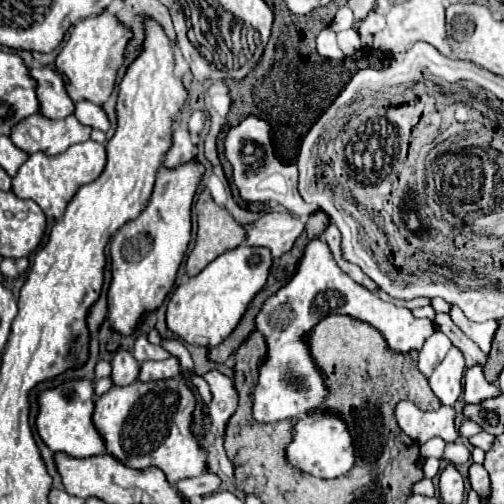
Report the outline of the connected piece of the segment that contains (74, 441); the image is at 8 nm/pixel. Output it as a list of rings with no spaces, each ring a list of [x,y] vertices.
[[[70,381],[60,387],[48,389],[40,393],[40,413],[36,417],[36,427],[42,441],[54,451],[64,453],[68,457],[86,459],[94,455],[102,455],[106,451],[104,439],[92,423],[94,413],[94,387],[90,381]]]

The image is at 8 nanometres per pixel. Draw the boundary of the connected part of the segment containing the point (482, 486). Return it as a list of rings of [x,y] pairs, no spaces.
[[[474,463],[470,467],[470,485],[478,493],[478,497],[482,497],[480,501],[486,501],[486,495],[490,495],[490,477],[482,465]]]

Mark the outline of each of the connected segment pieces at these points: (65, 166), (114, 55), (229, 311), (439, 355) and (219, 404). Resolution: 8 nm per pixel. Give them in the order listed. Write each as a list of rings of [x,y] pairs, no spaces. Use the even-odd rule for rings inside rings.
[[[92,139],[86,143],[72,145],[68,151],[54,155],[54,157],[42,155],[42,153],[32,153],[28,157],[28,161],[20,167],[18,175],[12,179],[12,191],[20,199],[36,201],[48,219],[60,219],[64,215],[70,199],[76,195],[76,191],[82,185],[94,181],[104,171],[104,165],[106,165],[106,149],[104,149],[104,145],[100,145]]]
[[[104,9],[102,13],[98,13],[94,17],[86,17],[82,21],[78,21],[74,25],[68,41],[60,49],[60,53],[56,57],[56,69],[64,77],[68,95],[74,101],[78,101],[74,115],[78,117],[78,121],[82,125],[90,125],[94,129],[108,131],[110,121],[108,121],[106,111],[100,105],[106,103],[106,99],[114,91],[116,75],[124,63],[124,51],[126,51],[126,45],[130,39],[132,39],[132,31],[124,23],[118,23],[116,15],[112,15],[108,9]]]
[[[240,245],[222,253],[172,293],[166,309],[168,329],[190,345],[216,347],[240,323],[250,299],[254,299],[254,295],[264,287],[270,267],[272,255],[266,247]]]
[[[434,331],[426,339],[426,343],[424,343],[424,347],[422,347],[420,355],[418,355],[418,369],[422,371],[424,377],[432,375],[434,367],[444,359],[444,355],[446,355],[446,351],[450,347],[452,347],[450,339],[444,333],[440,333],[440,331]]]
[[[210,371],[204,375],[206,383],[210,385],[210,391],[214,395],[212,403],[208,405],[210,411],[210,419],[212,425],[216,427],[220,441],[224,441],[224,433],[226,433],[226,423],[230,419],[230,415],[234,415],[236,407],[238,407],[238,393],[234,387],[234,381],[226,375],[222,375],[220,371]]]

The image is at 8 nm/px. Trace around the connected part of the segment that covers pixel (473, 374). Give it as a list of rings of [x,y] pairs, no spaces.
[[[476,365],[472,369],[466,369],[466,377],[464,377],[464,401],[468,405],[476,405],[476,403],[482,403],[486,399],[492,399],[492,397],[498,397],[502,395],[502,391],[488,383],[484,379],[484,373],[482,373],[482,367]]]

